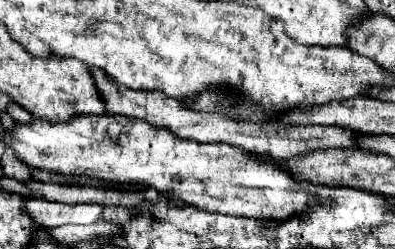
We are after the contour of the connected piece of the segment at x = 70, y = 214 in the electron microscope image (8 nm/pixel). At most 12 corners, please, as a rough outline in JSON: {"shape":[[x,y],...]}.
{"shape":[[34,197],[26,211],[38,225],[90,225],[100,205],[64,205]]}

